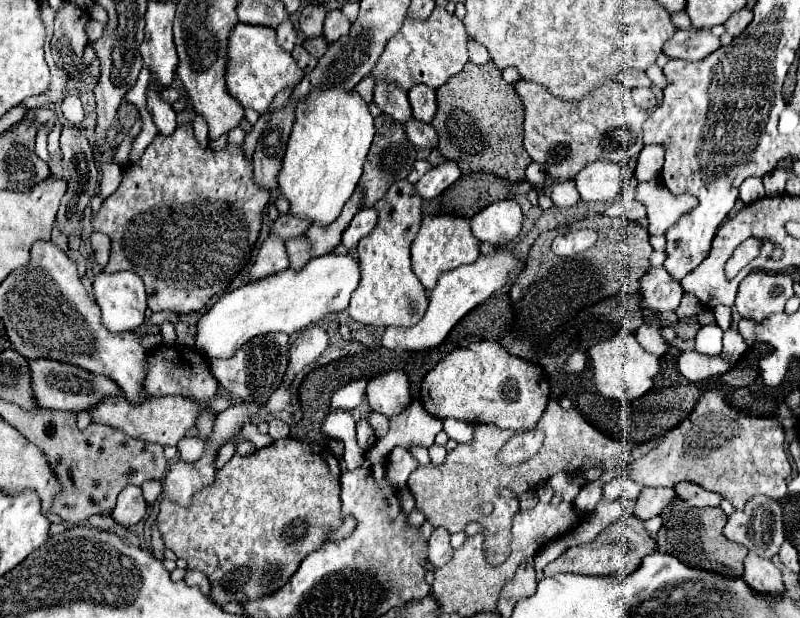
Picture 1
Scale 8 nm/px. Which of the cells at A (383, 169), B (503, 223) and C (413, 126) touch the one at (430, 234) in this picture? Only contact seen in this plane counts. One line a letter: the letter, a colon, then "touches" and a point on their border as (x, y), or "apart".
A: apart
B: touches (472, 231)
C: apart

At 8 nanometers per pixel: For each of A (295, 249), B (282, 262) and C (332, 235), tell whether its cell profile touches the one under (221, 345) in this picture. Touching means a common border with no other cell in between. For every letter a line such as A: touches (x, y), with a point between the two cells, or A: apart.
A: touches (301, 268)
B: touches (270, 275)
C: touches (323, 254)

